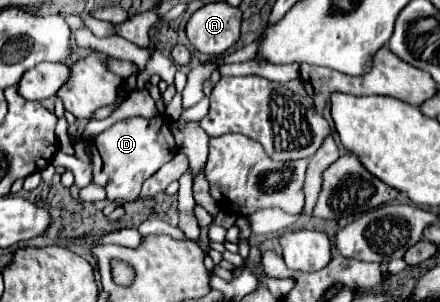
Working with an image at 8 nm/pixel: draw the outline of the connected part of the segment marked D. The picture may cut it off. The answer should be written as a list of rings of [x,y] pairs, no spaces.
[[[157,115],[153,119],[131,117],[117,121],[113,127],[105,129],[91,141],[89,149],[93,163],[93,183],[101,185],[107,191],[109,201],[135,201],[139,197],[143,181],[175,157],[177,145],[169,125],[169,119],[163,115]]]

